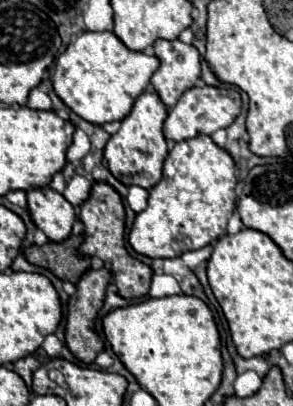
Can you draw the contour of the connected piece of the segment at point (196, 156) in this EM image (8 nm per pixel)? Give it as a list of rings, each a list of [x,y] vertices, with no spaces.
[[[199,134],[177,142],[165,160],[163,178],[149,190],[147,208],[133,222],[129,244],[149,258],[177,258],[189,250],[209,246],[227,234],[227,220],[235,208],[235,184],[235,162],[211,136]]]

